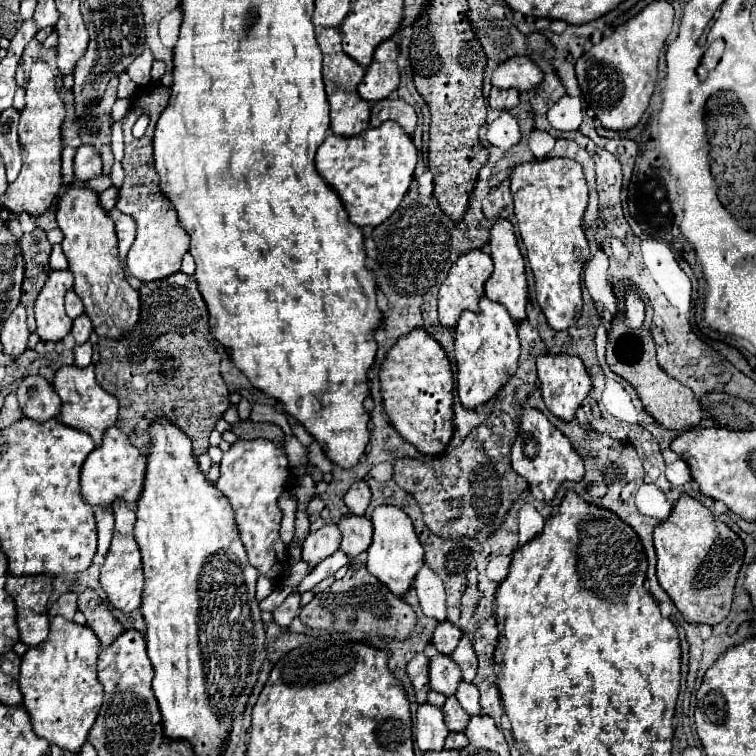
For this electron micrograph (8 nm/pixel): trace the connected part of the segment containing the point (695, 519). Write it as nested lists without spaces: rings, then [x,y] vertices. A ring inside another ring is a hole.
[[[681,493],[677,503],[673,505],[671,515],[655,527],[653,541],[657,551],[657,579],[661,587],[669,593],[669,597],[673,599],[675,607],[681,611],[685,621],[707,623],[707,625],[721,623],[729,615],[733,587],[745,557],[745,545],[741,537],[733,529],[729,529],[723,521],[715,519],[713,513],[701,501],[697,501],[689,493]]]

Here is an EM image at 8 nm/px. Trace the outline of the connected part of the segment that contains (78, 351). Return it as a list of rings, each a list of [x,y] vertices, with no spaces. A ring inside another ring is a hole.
[[[87,341],[87,343],[83,343],[83,345],[75,345],[73,353],[75,353],[75,365],[77,365],[77,367],[87,367],[87,365],[91,363],[93,347],[91,347],[91,343]]]

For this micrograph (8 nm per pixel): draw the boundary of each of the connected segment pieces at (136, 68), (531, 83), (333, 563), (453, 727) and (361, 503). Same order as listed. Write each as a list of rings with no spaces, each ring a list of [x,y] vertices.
[[[145,49],[145,51],[129,65],[129,69],[127,69],[129,77],[131,77],[137,85],[141,85],[141,87],[147,85],[147,83],[151,81],[151,75],[149,75],[151,63],[153,63],[153,53],[151,53],[151,49]]]
[[[513,57],[511,61],[505,61],[491,79],[497,89],[517,89],[523,93],[537,87],[543,81],[543,73],[527,57]]]
[[[335,551],[333,555],[325,557],[325,559],[299,583],[297,591],[299,591],[299,593],[305,593],[305,591],[313,589],[313,587],[315,587],[317,583],[321,583],[325,577],[335,575],[345,563],[349,563],[349,557],[347,557],[343,551]]]
[[[455,695],[447,697],[447,701],[441,707],[441,711],[445,715],[445,725],[449,727],[449,731],[463,731],[465,729],[467,721],[469,721],[469,715],[463,711],[463,707],[459,705]]]
[[[363,479],[357,481],[357,483],[353,483],[351,489],[345,495],[345,505],[355,515],[363,515],[365,509],[367,509],[367,505],[369,505],[369,501],[371,501],[371,489],[369,489],[367,481],[363,481]]]

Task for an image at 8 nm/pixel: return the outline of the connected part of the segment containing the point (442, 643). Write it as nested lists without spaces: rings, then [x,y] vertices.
[[[441,621],[435,631],[433,631],[433,645],[437,647],[439,653],[443,655],[451,655],[455,645],[459,643],[459,637],[461,637],[461,629],[455,627],[451,621]]]

